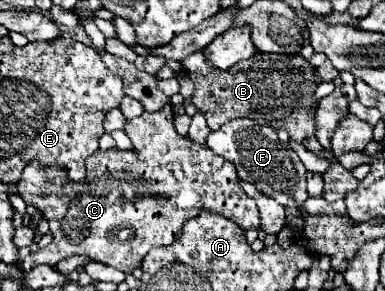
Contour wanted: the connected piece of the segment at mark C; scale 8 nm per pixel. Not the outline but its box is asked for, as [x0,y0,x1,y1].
[16,105,260,273]

